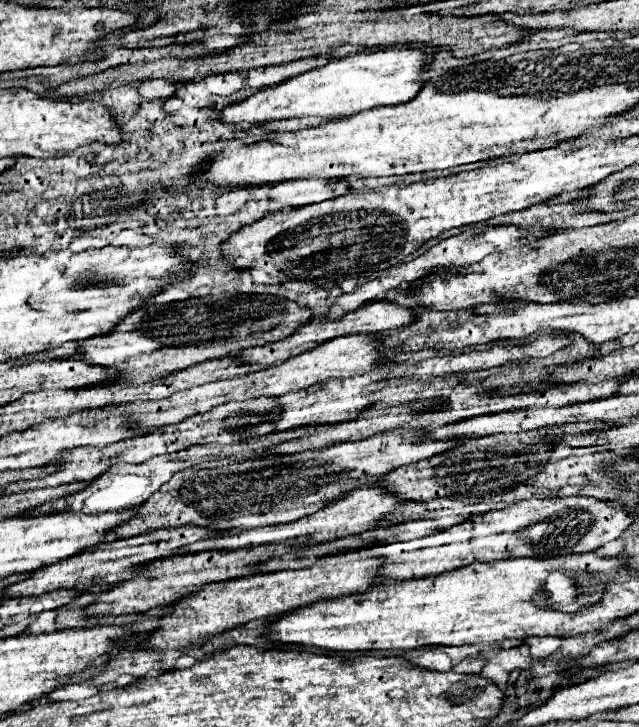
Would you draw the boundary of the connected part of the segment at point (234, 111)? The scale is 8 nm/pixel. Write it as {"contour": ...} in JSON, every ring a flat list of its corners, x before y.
{"contour":[[378,49,370,53,354,53,348,57,332,57,326,65,314,67,294,75,272,87,226,105,220,111,220,123,256,123,274,119,300,119,300,117,346,117,356,111,366,111,378,105,406,103,422,87,420,73,430,61,426,49]]}

